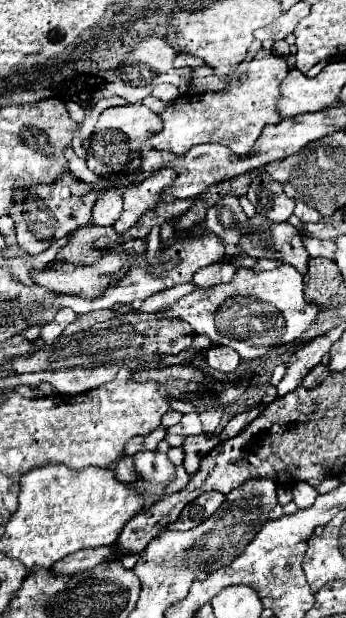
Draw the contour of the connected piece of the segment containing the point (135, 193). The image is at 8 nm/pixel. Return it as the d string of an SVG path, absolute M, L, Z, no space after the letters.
M162 167L156 171L156 175L148 177L146 181L138 183L138 185L130 185L122 199L124 199L124 211L120 215L120 219L114 223L114 231L116 233L124 233L130 227L136 225L136 221L150 209L154 209L160 201L162 201L162 189L168 187L170 183L174 183L178 175L168 169Z

